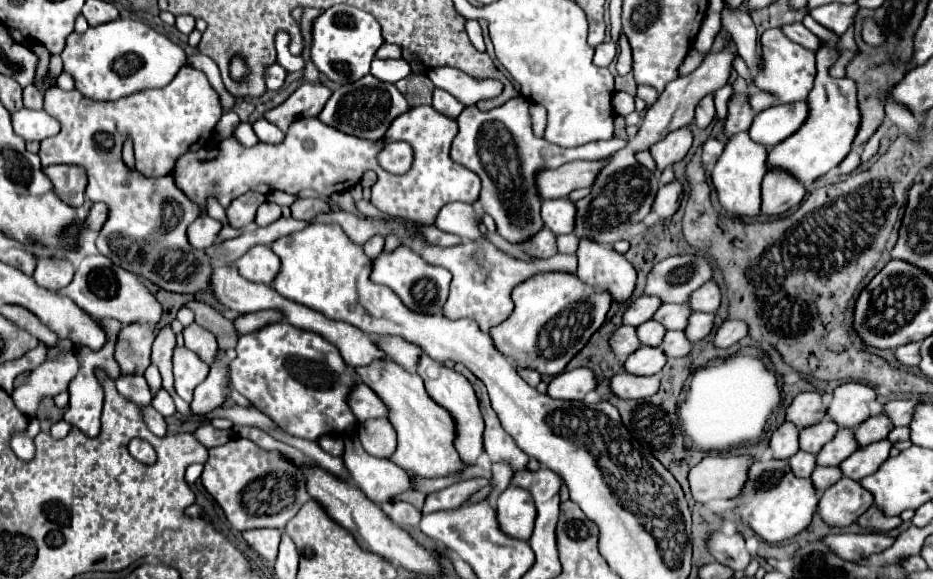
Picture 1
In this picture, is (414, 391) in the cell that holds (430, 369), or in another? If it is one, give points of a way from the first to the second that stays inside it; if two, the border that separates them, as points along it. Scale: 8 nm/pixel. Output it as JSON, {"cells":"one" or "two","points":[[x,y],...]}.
{"cells":"two","points":[[415,371],[423,379],[427,394],[435,402],[444,406],[445,410],[448,410],[455,419],[458,434],[455,446],[460,457]]}

